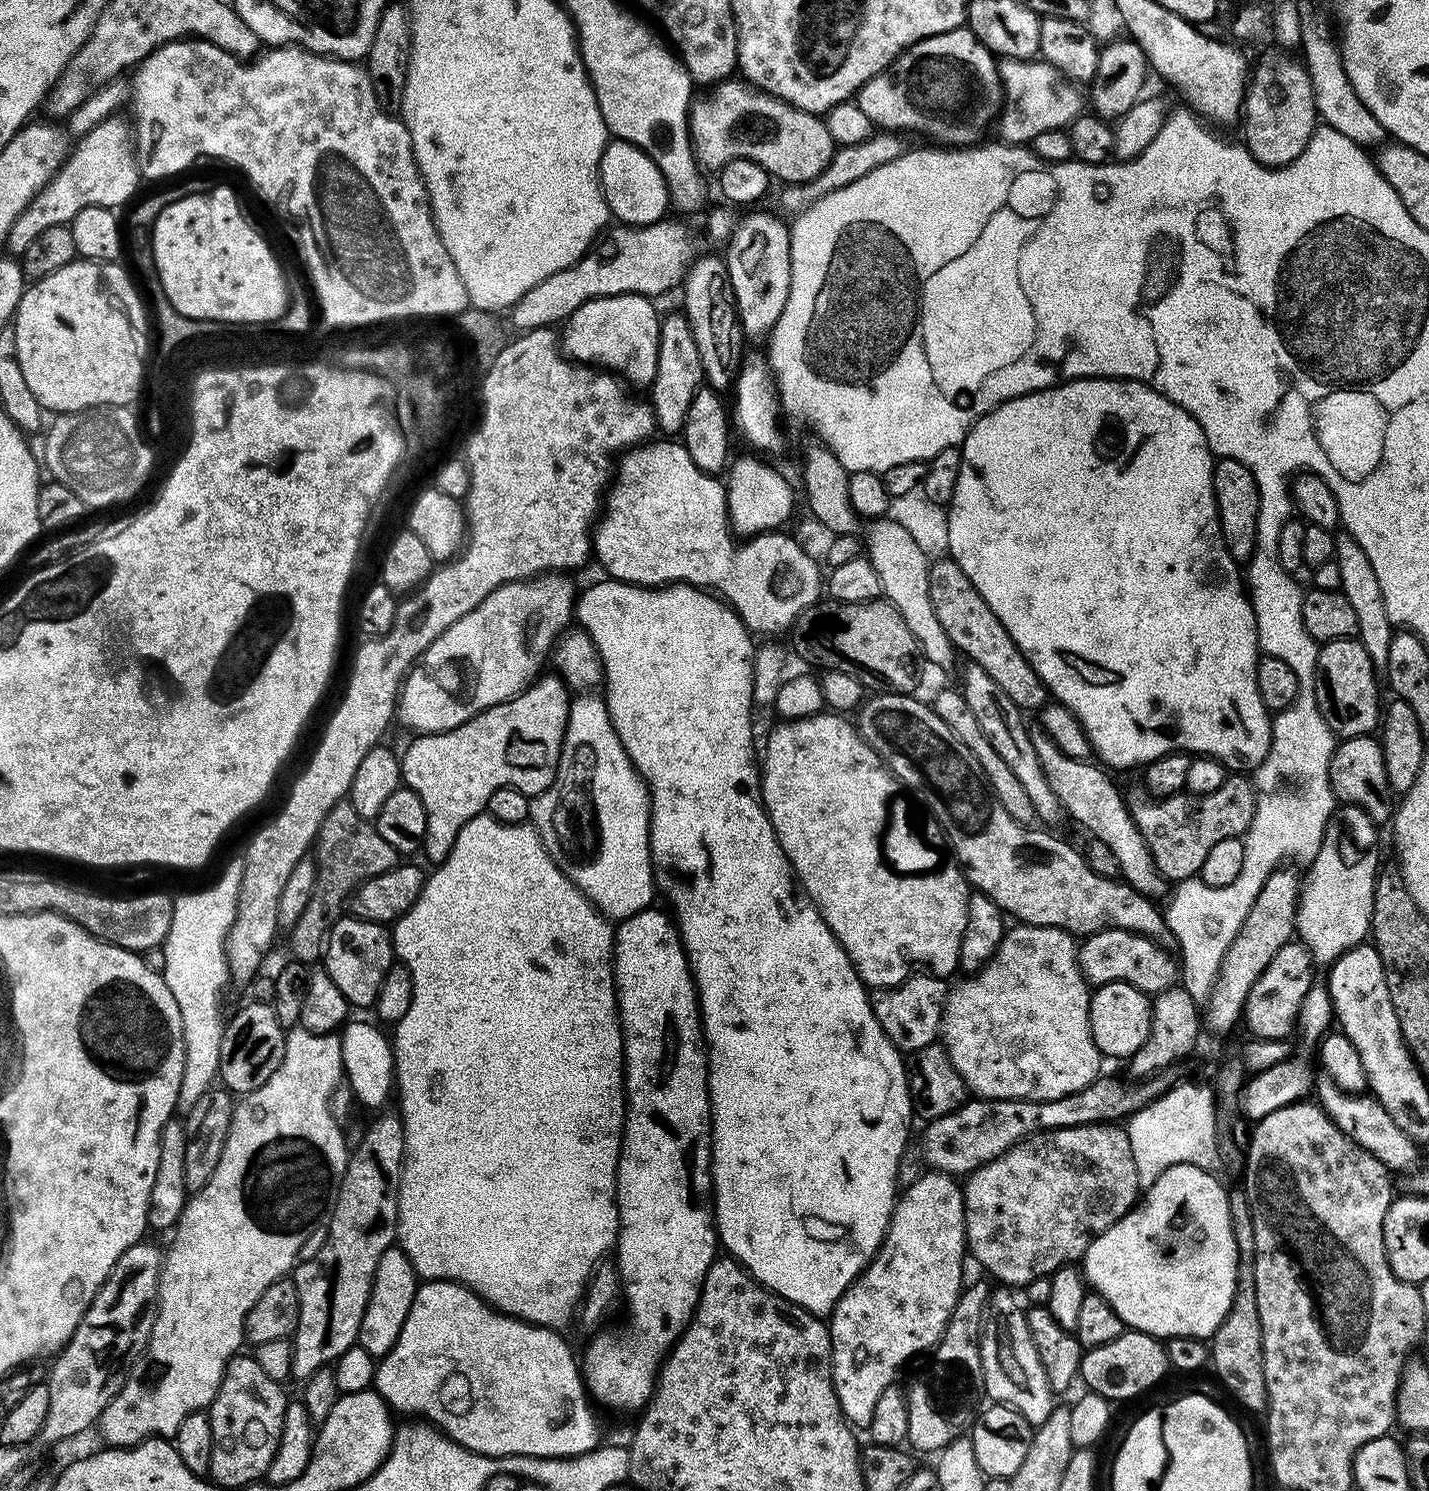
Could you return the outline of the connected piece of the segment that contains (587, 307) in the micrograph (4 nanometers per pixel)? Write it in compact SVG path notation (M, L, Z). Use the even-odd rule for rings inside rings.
M610 296L584 303L563 325L561 349L574 362L617 370L630 384L649 387L657 373L661 321L653 304L647 296Z

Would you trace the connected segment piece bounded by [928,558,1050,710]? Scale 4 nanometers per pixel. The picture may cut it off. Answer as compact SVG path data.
M940 558L929 567L930 602L934 602L934 614L938 614L938 622L942 622L942 630L950 638L953 648L961 657L967 658L971 663L982 666L990 679L1010 694L1010 698L1021 710L1039 710L1049 703L1050 693L1048 687L1038 678L1038 674L1030 666L1028 659L1020 653L1014 638L1006 634L1006 626L998 622L994 610L986 606L982 594L966 578L966 574L951 558Z

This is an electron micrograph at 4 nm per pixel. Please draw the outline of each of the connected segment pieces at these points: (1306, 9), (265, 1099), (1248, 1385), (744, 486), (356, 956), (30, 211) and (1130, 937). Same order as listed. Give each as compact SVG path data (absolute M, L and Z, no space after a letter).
M1304 2L1299 7L1302 28L1300 52L1304 54L1302 60L1308 76L1311 78L1317 117L1327 127L1338 130L1340 134L1350 138L1360 147L1383 143L1387 139L1387 132L1358 98L1358 94L1349 80L1348 72L1341 60L1339 45L1334 41L1333 21L1331 24L1329 18L1314 4L1305 4Z
M299 1026L293 1027L294 1030L292 1032L289 1031L285 1038L285 1056L282 1058L281 1065L278 1066L277 1070L274 1071L274 1074L270 1075L270 1078L265 1082L262 1086L258 1086L258 1090L254 1090L253 1092L247 1093L243 1097L244 1100L235 1105L233 1114L232 1114L232 1125L230 1126L230 1130L228 1131L228 1137L226 1138L226 1146L222 1150L222 1158L218 1162L218 1170L214 1170L214 1178L210 1178L210 1182L206 1182L206 1186L202 1186L202 1190L198 1190L197 1192L191 1193L188 1197L188 1205L184 1208L184 1213L180 1215L180 1222L176 1225L174 1229L174 1235L176 1235L176 1241L172 1244L172 1249L169 1252L166 1252L166 1255L163 1257L162 1264L163 1268L160 1274L160 1290L158 1293L158 1307L156 1310L156 1320L152 1324L152 1333L150 1334L150 1338L148 1339L147 1346L144 1347L144 1355L140 1357L139 1360L136 1361L135 1364L132 1365L132 1371L127 1380L124 1381L123 1386L118 1390L118 1394L112 1399L111 1402L106 1406L106 1410L101 1414L98 1421L98 1428L101 1428L104 1431L104 1436L109 1445L112 1446L131 1446L134 1444L140 1444L144 1440L152 1438L172 1438L175 1437L176 1431L178 1430L178 1426L183 1422L184 1417L189 1416L191 1412L202 1412L205 1411L211 1405L213 1398L218 1394L218 1386L222 1382L222 1378L224 1377L224 1371L226 1370L226 1366L229 1362L231 1362L233 1356L237 1355L241 1351L240 1344L243 1345L245 1343L244 1339L244 1319L246 1318L246 1314L250 1310L250 1306L254 1306L254 1302L258 1302L258 1298L262 1298L262 1290L266 1290L266 1286L270 1286L270 1282L274 1282L275 1280L283 1280L285 1277L289 1275L293 1271L294 1265L297 1263L298 1257L296 1255L300 1252L300 1247L303 1246L304 1243L308 1240L308 1235L311 1234L312 1231L316 1228L316 1223L321 1220L322 1217L331 1209L335 1199L336 1192L340 1188L340 1183L342 1182L342 1178L344 1177L344 1171L346 1170L346 1166L348 1165L348 1157L350 1155L349 1145L344 1145L344 1135L345 1133L342 1131L340 1127L338 1127L334 1118L330 1116L330 1106L328 1105L328 1101L331 1098L331 1094L333 1090L335 1090L336 1085L341 1083L342 1073L344 1072L343 1066L343 1058L342 1058L342 1046L340 1045L341 1037L339 1035L333 1034L331 1036L327 1036L326 1034L310 1034L306 1031L306 1029L301 1028Z
M1232 1190L1228 1194L1230 1218L1236 1239L1236 1293L1226 1318L1210 1337L1210 1368L1216 1371L1224 1388L1244 1408L1263 1413L1268 1406L1266 1378L1262 1370L1262 1330L1258 1318L1258 1294L1254 1282L1256 1247L1254 1246L1254 1222L1248 1205L1248 1196L1243 1190Z
M747 454L731 461L727 469L728 522L737 537L751 538L761 532L783 529L792 516L792 488L776 468L770 468L759 455Z
M342 916L334 923L326 937L322 966L338 985L349 1005L373 1007L380 986L395 961L391 931L382 924L360 917Z
M109 118L80 139L75 141L60 169L56 171L52 181L18 214L14 226L10 226L8 236L2 241L8 247L7 255L12 258L23 256L26 246L42 234L42 230L50 230L50 226L59 224L71 225L72 220L86 207L104 207L119 210L142 184L140 165L132 158L129 148L129 131L127 119Z
M1107 928L1087 937L1079 945L1080 969L1089 985L1099 986L1110 982L1126 982L1138 990L1157 994L1171 989L1178 980L1178 964L1153 937L1141 936L1121 928Z

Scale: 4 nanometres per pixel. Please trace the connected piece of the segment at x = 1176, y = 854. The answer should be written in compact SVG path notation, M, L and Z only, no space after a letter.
M1232 774L1229 775L1226 782L1222 782L1222 786L1218 786L1218 790L1214 790L1214 794L1202 794L1201 796L1176 794L1147 801L1149 804L1140 800L1136 805L1131 805L1132 821L1138 826L1142 838L1145 839L1158 872L1164 876L1165 881L1179 882L1193 879L1199 874L1202 870L1202 862L1206 862L1210 850L1218 842L1222 842L1222 838L1243 837L1254 818L1256 790L1253 781L1247 775Z

